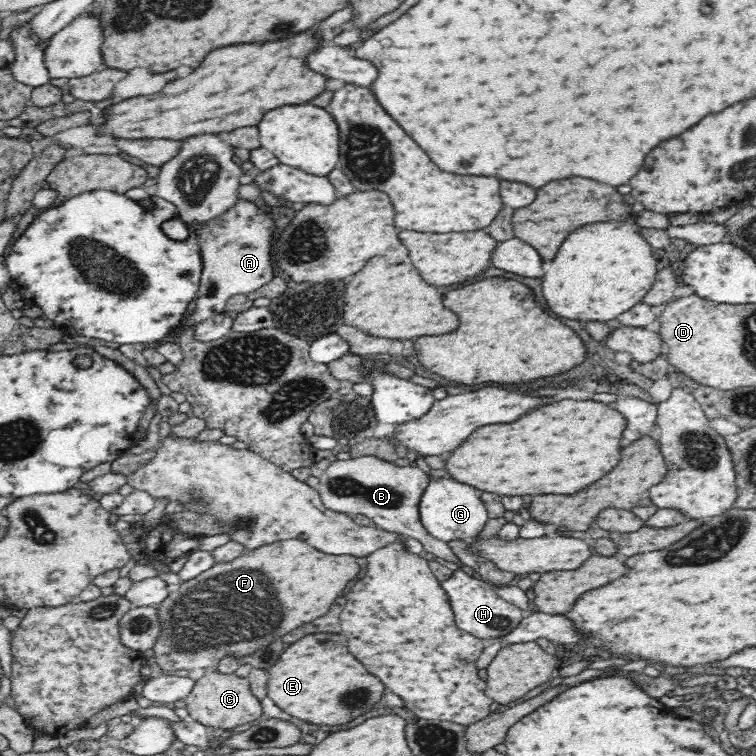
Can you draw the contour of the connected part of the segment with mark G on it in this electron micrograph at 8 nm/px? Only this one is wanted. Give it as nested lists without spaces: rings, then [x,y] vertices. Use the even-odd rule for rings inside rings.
[[[430,479],[430,484],[428,484],[419,504],[419,515],[425,530],[434,538],[443,540],[445,543],[478,537],[489,519],[487,508],[481,499],[482,494],[482,491],[466,484],[459,484],[454,480]]]

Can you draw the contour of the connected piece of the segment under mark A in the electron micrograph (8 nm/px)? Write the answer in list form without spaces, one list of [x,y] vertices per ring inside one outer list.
[[[239,199],[219,219],[211,220],[196,231],[203,260],[200,286],[196,292],[196,307],[176,330],[172,330],[168,339],[172,341],[178,340],[200,321],[224,312],[227,300],[234,295],[247,295],[274,278],[274,265],[270,260],[274,222],[270,215],[254,203]]]

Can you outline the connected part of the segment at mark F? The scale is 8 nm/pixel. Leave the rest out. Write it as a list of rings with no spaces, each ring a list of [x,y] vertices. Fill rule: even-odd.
[[[300,539],[283,540],[251,549],[250,552],[231,560],[217,562],[180,584],[177,591],[170,592],[160,604],[156,613],[161,625],[152,651],[153,658],[164,670],[212,670],[226,657],[245,657],[260,648],[267,647],[280,636],[294,628],[318,619],[328,613],[350,580],[360,574],[360,564],[350,555],[329,555]]]

